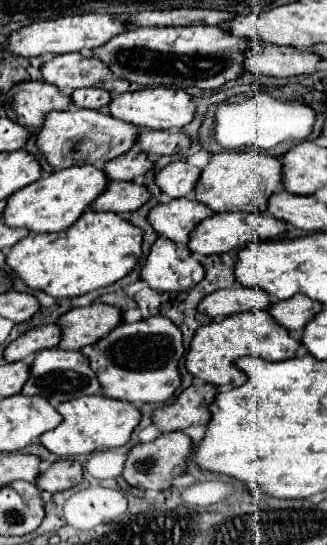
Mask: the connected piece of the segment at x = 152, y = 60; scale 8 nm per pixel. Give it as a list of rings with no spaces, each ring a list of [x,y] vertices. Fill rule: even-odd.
[[[199,25],[199,27],[137,27],[137,29],[129,29],[129,31],[123,31],[119,35],[111,37],[101,47],[91,49],[91,57],[97,59],[97,61],[101,61],[101,63],[105,63],[115,77],[127,79],[129,83],[137,83],[137,85],[143,85],[143,87],[159,87],[159,85],[165,85],[165,87],[175,87],[175,89],[187,89],[191,85],[191,87],[199,87],[199,89],[211,91],[211,89],[219,89],[223,83],[227,83],[227,81],[231,81],[231,79],[235,79],[237,75],[243,73],[243,51],[247,51],[247,47],[251,47],[247,43],[247,39],[235,39],[229,31],[223,31],[221,27],[207,27],[207,25]]]

